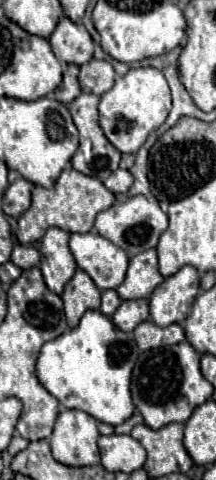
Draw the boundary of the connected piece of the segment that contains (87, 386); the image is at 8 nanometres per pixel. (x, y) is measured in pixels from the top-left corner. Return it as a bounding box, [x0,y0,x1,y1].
[36,310,138,426]

